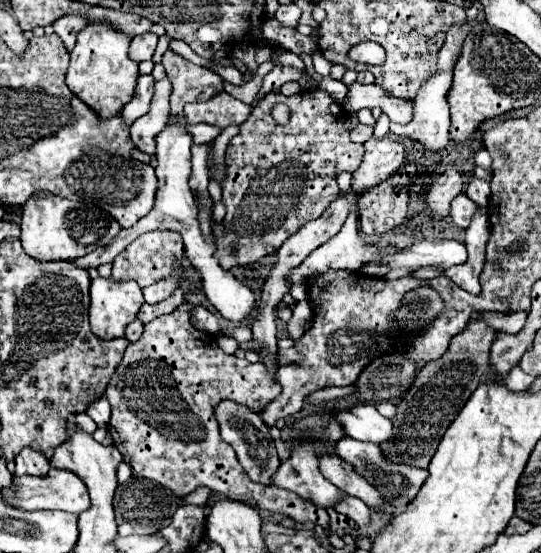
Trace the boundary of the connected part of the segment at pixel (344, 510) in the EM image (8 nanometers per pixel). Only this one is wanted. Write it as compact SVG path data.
M344 495L344 497L346 497L346 501L342 501L342 505L338 505L338 513L354 519L358 527L370 525L370 509L368 509L368 505L362 503L358 497L352 497L352 495Z

